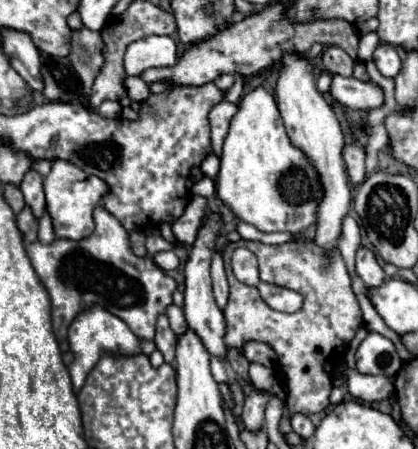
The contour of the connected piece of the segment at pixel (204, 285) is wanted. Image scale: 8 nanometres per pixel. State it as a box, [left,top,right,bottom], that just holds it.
[184,215,228,359]

